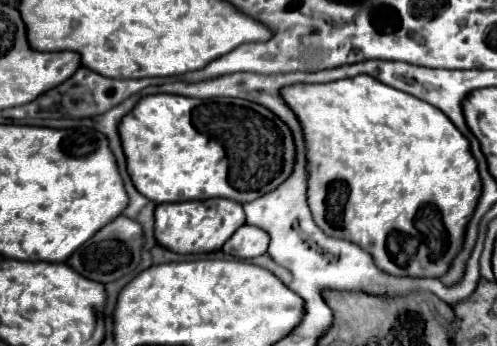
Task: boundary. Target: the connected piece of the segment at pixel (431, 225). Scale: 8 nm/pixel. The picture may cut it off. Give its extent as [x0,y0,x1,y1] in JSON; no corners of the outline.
[282,74,480,278]

